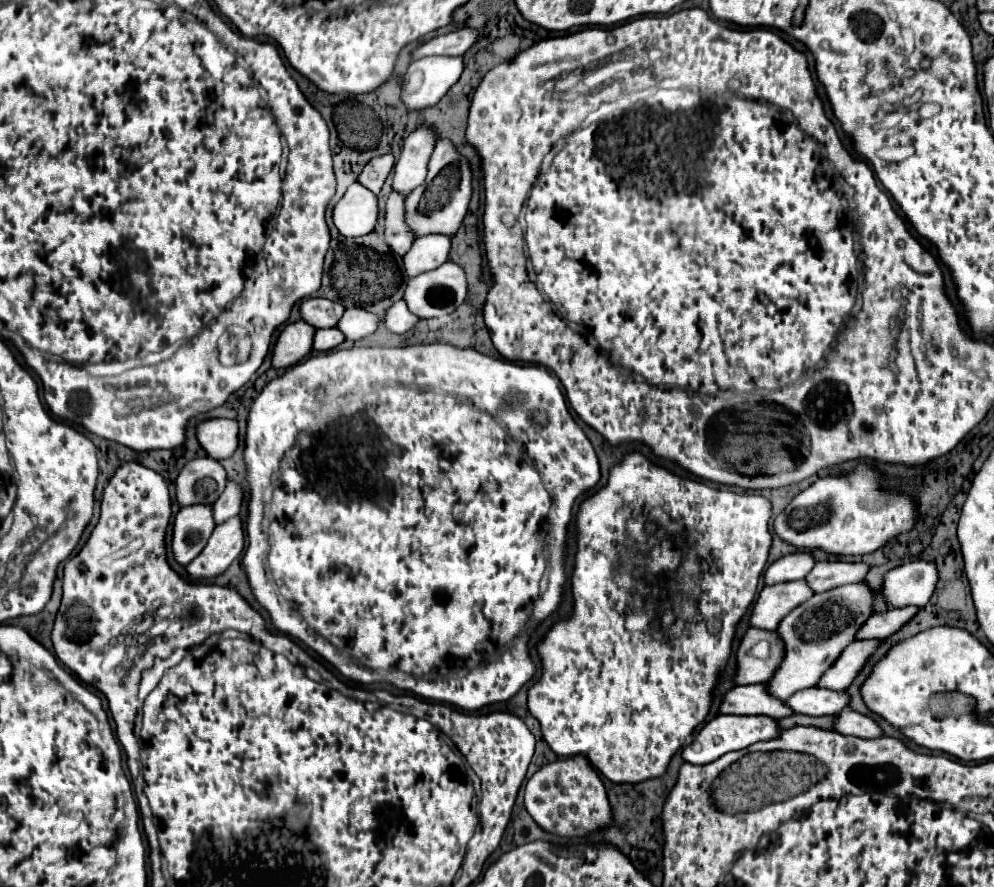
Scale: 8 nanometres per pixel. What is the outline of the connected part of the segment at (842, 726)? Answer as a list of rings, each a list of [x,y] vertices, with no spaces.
[[[849,708],[839,714],[835,730],[841,734],[859,736],[859,738],[881,738],[883,736],[881,726],[873,718],[859,714],[855,710],[849,710]]]

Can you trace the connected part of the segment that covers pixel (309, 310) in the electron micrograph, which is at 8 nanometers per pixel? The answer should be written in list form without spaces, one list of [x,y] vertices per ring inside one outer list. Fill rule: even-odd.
[[[307,298],[301,304],[303,320],[315,328],[331,328],[343,316],[345,306],[327,298]]]

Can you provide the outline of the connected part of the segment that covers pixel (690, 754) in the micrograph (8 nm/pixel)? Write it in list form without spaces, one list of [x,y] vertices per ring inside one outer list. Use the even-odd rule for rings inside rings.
[[[719,714],[711,722],[707,722],[701,732],[697,734],[695,742],[691,742],[683,750],[683,760],[691,764],[709,764],[717,760],[719,756],[733,752],[733,750],[743,750],[759,740],[773,740],[779,738],[781,728],[775,718],[771,716],[733,716],[733,714]]]

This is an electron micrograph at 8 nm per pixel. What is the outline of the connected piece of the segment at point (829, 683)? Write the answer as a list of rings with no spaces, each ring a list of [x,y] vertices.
[[[855,640],[853,644],[849,644],[837,658],[837,662],[823,674],[817,686],[829,690],[847,690],[851,682],[857,678],[857,674],[863,670],[869,656],[875,654],[879,642],[883,640]]]

